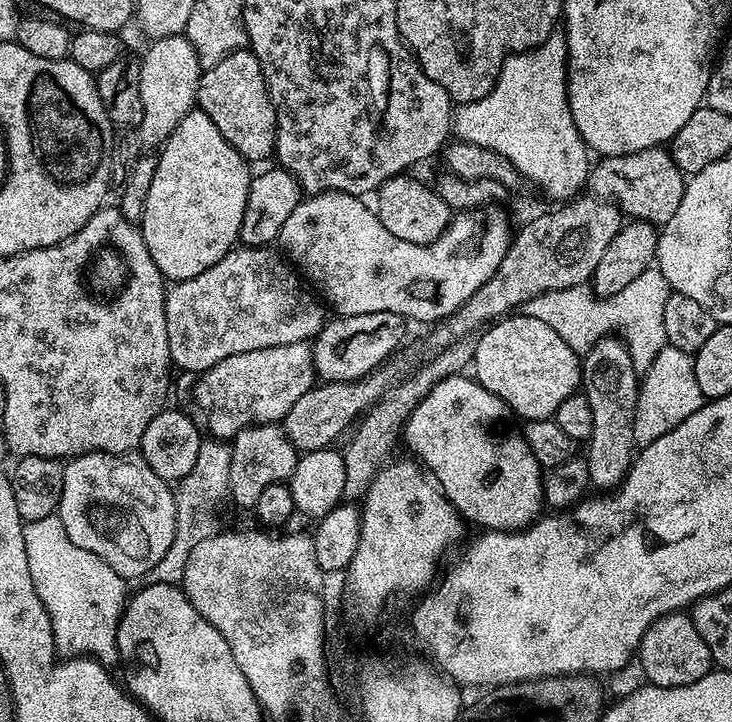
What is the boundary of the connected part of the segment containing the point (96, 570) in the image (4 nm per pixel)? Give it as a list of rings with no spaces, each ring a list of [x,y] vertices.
[[[59,515],[27,521],[24,545],[30,578],[38,590],[38,598],[46,606],[46,614],[50,614],[57,653],[64,658],[86,656],[105,666],[115,665],[119,661],[117,630],[120,625],[116,612],[124,612],[130,592],[124,585],[127,584],[125,577],[106,566],[98,554],[74,546]]]

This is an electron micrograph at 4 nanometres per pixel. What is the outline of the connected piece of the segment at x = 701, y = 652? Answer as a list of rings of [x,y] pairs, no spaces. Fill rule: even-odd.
[[[683,611],[671,612],[658,618],[640,640],[638,661],[644,671],[644,680],[663,688],[674,686],[690,686],[690,682],[698,682],[698,678],[713,671],[714,661],[708,643],[698,634],[691,615]]]

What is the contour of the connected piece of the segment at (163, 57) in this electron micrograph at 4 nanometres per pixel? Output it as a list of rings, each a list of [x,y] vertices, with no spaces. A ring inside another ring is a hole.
[[[187,36],[153,39],[140,60],[140,85],[142,86],[142,122],[139,126],[140,143],[152,150],[163,145],[174,130],[197,107],[196,95],[202,71],[198,54],[190,46]]]

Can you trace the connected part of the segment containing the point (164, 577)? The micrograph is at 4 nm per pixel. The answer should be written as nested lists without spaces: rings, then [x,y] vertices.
[[[215,438],[205,439],[201,443],[194,470],[190,470],[190,474],[186,474],[186,478],[178,481],[174,488],[176,537],[174,542],[170,542],[170,550],[162,554],[162,562],[158,562],[158,566],[148,572],[147,583],[179,585],[183,581],[186,564],[194,548],[200,542],[206,542],[206,538],[210,538],[217,531],[216,507],[228,496],[231,457],[231,443]]]

